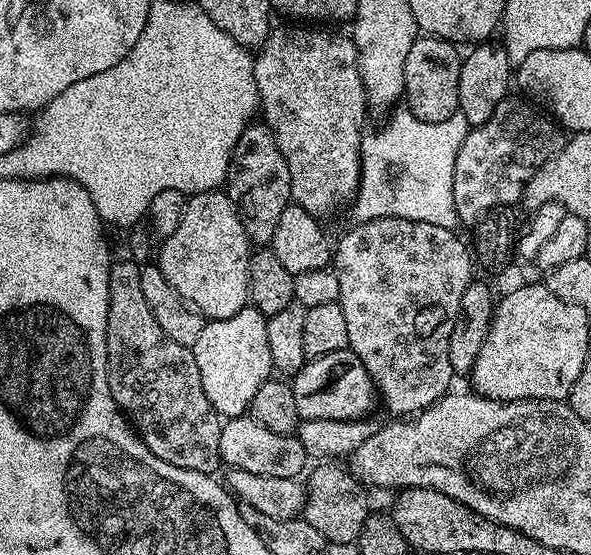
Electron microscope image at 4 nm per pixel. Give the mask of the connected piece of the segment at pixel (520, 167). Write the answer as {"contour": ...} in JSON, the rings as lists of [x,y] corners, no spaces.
{"contour":[[[512,98],[502,100],[498,109],[494,109],[490,121],[471,128],[462,141],[462,149],[458,149],[458,161],[454,161],[454,209],[461,224],[475,225],[490,209],[519,204],[530,177],[534,177],[536,170],[550,156],[558,153],[566,142],[565,132],[547,114],[541,113],[523,98]]]}

